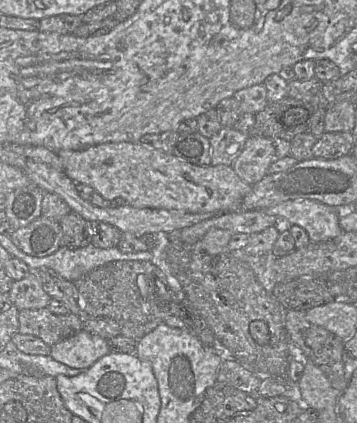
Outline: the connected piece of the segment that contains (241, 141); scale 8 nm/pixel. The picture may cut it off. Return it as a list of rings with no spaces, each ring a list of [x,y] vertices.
[[[222,127],[218,133],[210,138],[211,165],[229,165],[242,152],[249,133],[242,133],[233,127]]]

